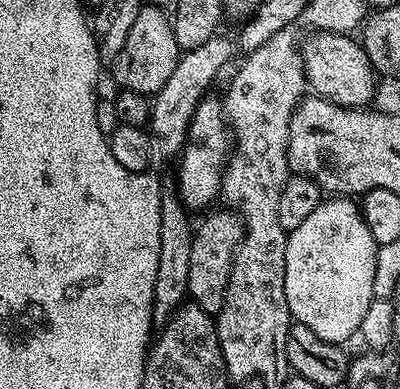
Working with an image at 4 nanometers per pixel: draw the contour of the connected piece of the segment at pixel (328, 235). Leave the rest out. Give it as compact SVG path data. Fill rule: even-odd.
M328 197L320 202L318 209L314 209L314 213L310 213L310 217L306 217L306 221L302 221L302 225L298 225L298 229L288 232L288 244L286 245L286 301L288 302L288 308L293 320L306 325L306 329L314 329L314 333L318 333L318 337L322 337L322 341L330 341L331 343L341 345L347 344L347 339L359 332L362 325L362 317L366 317L366 309L370 309L370 301L374 297L376 248L376 242L366 225L364 215L360 211L359 206L351 198Z

